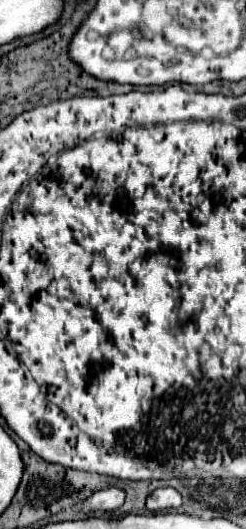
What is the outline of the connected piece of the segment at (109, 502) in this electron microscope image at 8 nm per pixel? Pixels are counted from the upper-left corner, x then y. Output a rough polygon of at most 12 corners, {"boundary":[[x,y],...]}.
{"boundary":[[109,487],[79,505],[81,511],[115,511],[125,491]]}

